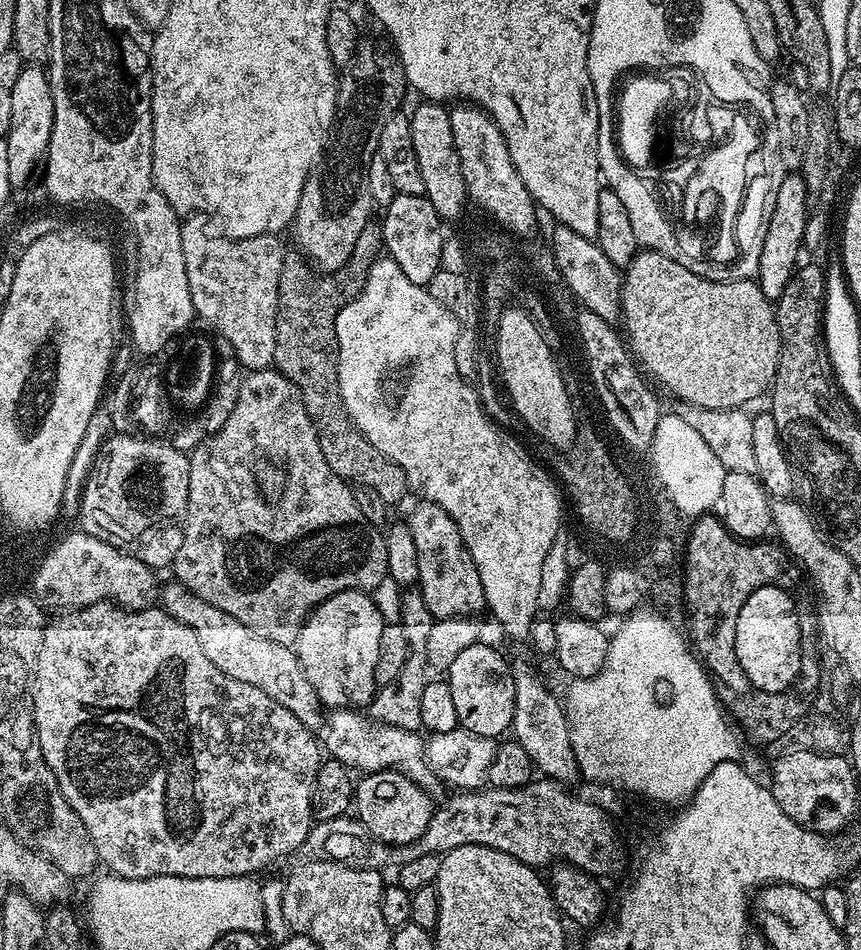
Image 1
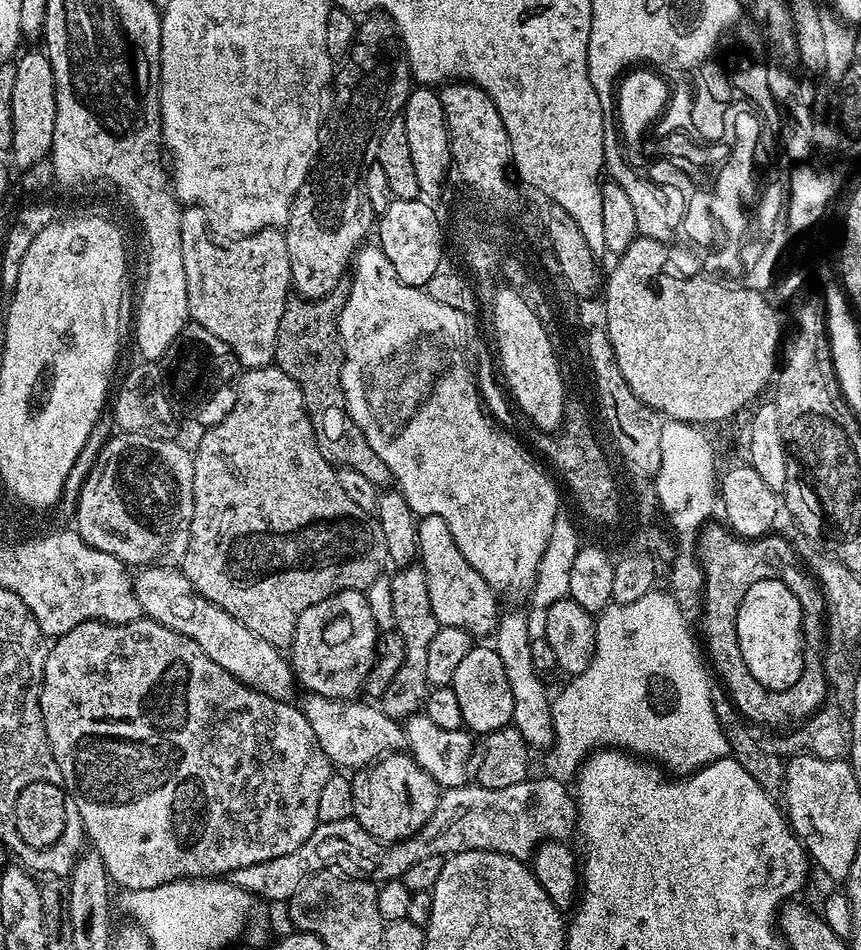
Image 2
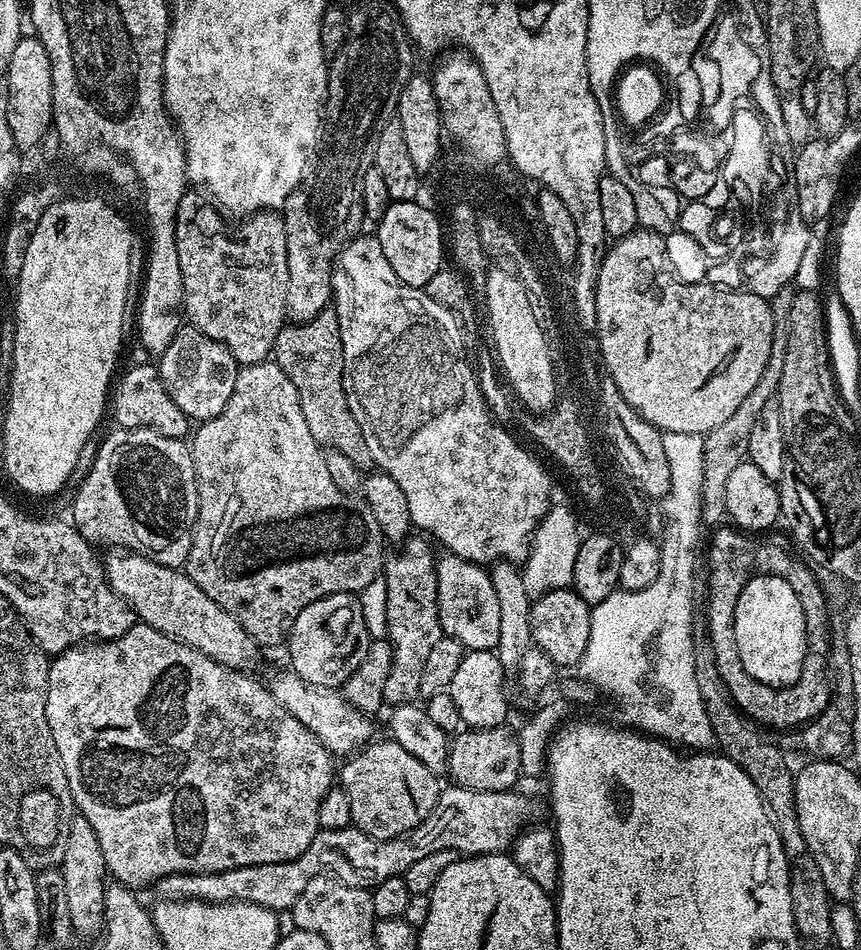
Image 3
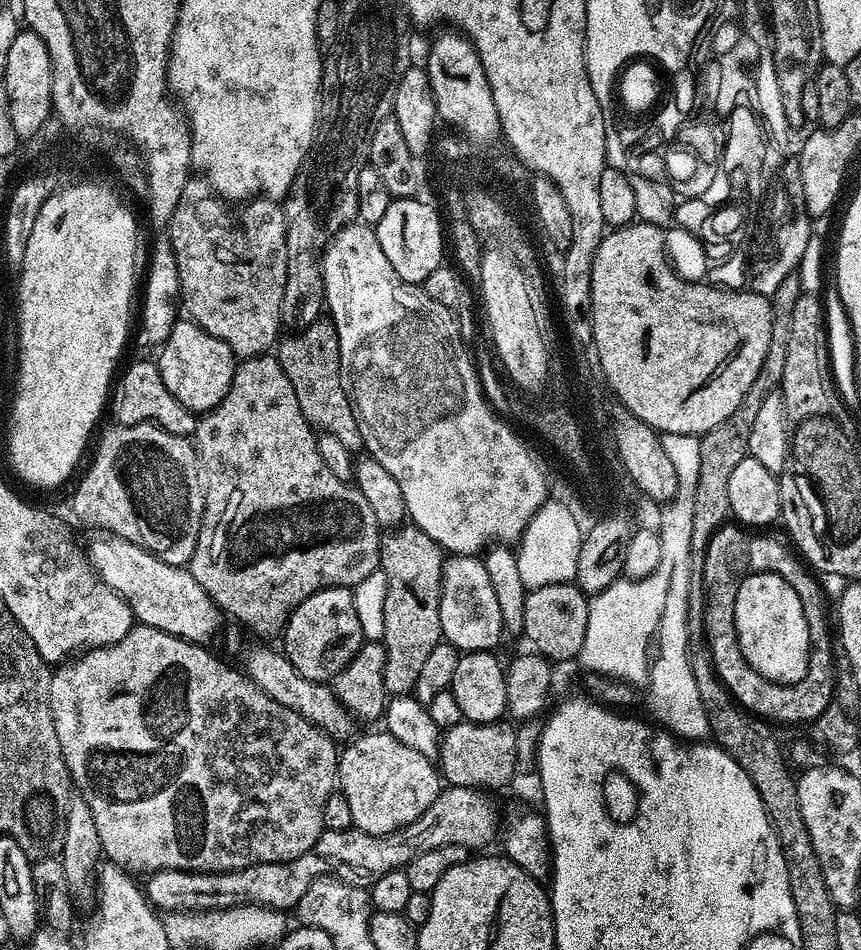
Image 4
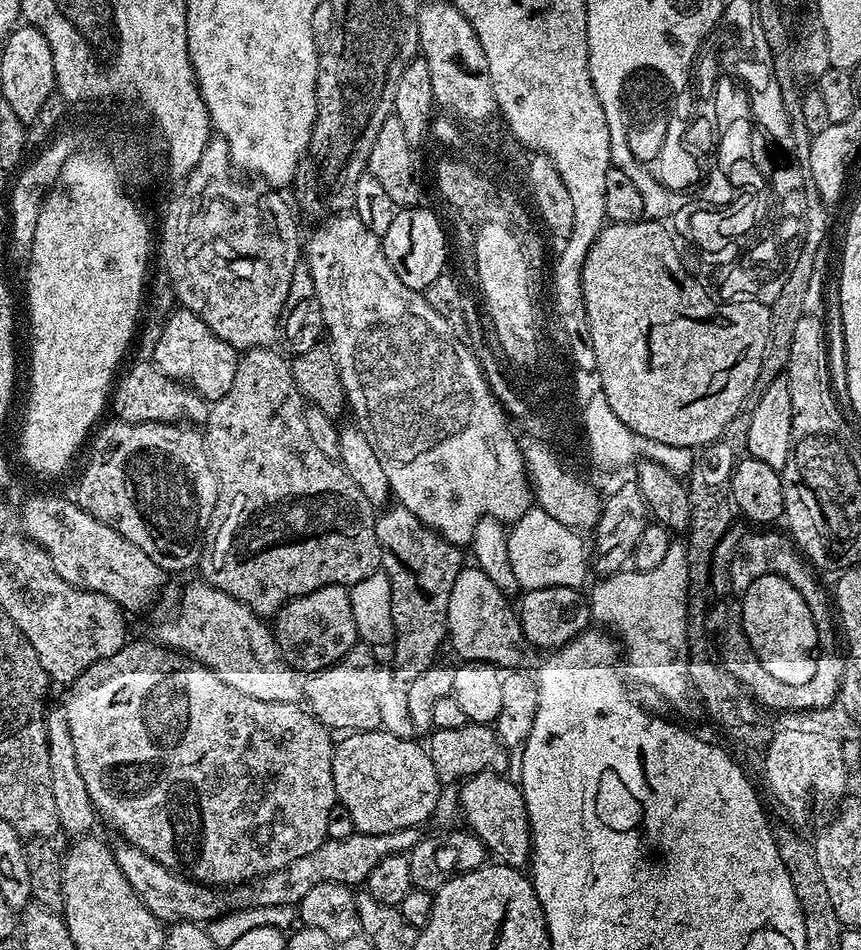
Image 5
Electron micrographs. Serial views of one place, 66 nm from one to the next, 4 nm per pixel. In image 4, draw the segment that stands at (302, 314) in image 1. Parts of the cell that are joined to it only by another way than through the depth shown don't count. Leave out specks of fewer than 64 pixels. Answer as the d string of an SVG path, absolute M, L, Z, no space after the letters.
M321 318L315 320L310 327L304 328L295 334L288 334L279 341L278 359L286 378L290 378L290 386L294 386L294 394L298 394L298 406L302 406L302 414L312 425L313 429L335 437L351 450L364 448L364 439L360 433L360 427L356 421L356 415L352 409L352 403L344 389L344 380L340 377L340 347L338 346L338 334L331 319Z

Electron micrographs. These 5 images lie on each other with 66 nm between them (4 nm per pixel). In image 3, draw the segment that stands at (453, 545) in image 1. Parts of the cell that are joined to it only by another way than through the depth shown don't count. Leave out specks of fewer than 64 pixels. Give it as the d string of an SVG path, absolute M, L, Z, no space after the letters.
M444 554L436 561L436 577L441 633L456 639L469 652L495 649L498 642L498 598L494 598L494 586L488 572L471 560Z

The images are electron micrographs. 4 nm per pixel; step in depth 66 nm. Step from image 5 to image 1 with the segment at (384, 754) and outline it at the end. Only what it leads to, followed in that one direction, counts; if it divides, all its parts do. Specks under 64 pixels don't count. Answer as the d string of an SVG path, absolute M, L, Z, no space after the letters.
M370 772L359 777L354 788L354 812L360 823L366 826L366 830L374 838L378 838L384 844L399 846L412 844L426 830L434 811L433 797L429 796L423 788L410 778L406 778L401 772Z

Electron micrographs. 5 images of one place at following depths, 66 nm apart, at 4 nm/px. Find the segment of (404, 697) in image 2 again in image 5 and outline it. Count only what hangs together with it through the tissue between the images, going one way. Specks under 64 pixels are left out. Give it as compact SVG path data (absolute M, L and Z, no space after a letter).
M388 506L376 517L376 537L382 571L389 578L390 612L393 614L394 643L391 645L395 671L412 681L437 663L440 643L448 634L448 607L454 578L466 567L461 545L452 544L426 526L410 510Z

